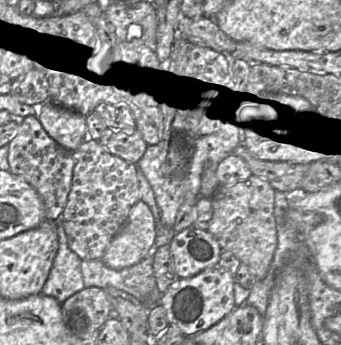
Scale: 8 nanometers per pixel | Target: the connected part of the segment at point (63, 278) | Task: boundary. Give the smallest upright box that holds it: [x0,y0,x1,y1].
[41,214,85,305]

